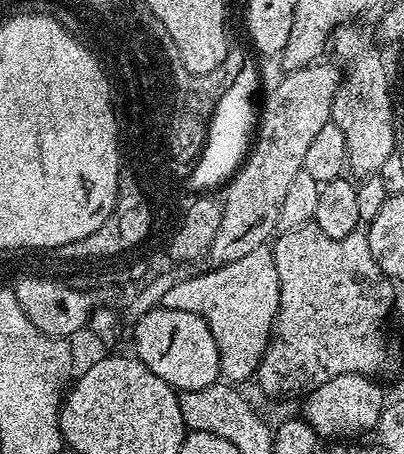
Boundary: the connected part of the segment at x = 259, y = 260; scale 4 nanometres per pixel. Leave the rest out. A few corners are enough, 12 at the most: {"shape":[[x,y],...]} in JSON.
{"shape":[[270,248],[180,276],[162,308],[213,331],[228,382],[256,376],[281,287]]}

